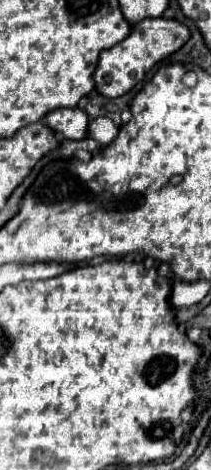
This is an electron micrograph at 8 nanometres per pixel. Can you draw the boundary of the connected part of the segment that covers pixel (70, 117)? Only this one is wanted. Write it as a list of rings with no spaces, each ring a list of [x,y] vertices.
[[[56,109],[44,117],[44,123],[60,133],[64,139],[84,139],[88,131],[88,117],[82,109]]]

